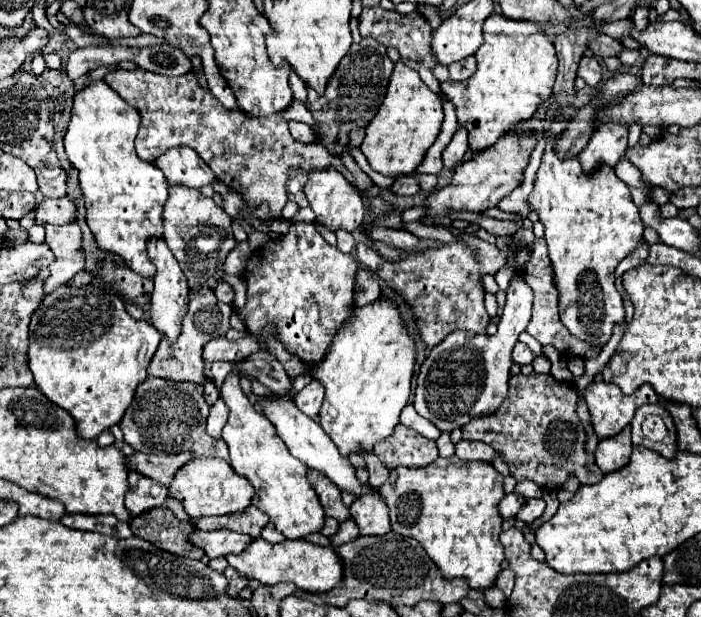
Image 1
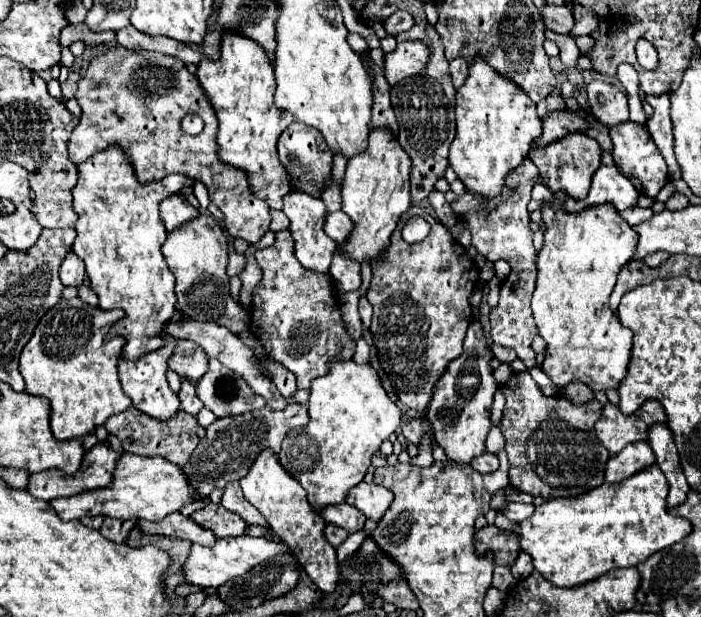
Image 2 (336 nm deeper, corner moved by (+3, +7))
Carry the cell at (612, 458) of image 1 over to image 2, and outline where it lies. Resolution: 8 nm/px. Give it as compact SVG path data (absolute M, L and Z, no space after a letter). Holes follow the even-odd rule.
M633 442L633 444L625 446L625 450L621 450L621 454L613 456L607 462L605 480L609 484L617 484L617 482L641 472L643 468L647 468L651 464L655 464L651 446L647 442Z

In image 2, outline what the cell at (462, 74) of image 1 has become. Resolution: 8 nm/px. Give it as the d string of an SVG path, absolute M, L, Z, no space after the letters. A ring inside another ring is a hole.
M457 58L451 62L451 76L455 88L459 88L467 80L467 74L469 74L469 64L465 62L465 58Z

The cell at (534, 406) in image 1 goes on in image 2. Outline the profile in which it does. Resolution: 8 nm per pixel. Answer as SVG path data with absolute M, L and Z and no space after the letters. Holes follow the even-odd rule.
M529 372L511 374L507 386L503 384L503 394L507 404L503 410L501 430L505 436L505 450L509 454L509 482L513 488L531 494L533 498L541 496L551 500L577 496L605 482L603 474L609 452L593 434L593 426L597 418L601 418L601 404L597 400L585 406L575 406L563 396L545 398Z

